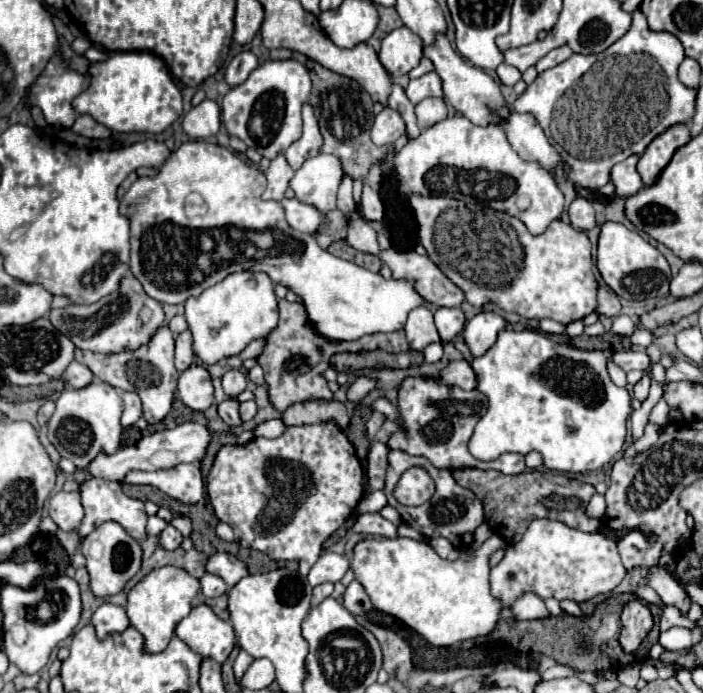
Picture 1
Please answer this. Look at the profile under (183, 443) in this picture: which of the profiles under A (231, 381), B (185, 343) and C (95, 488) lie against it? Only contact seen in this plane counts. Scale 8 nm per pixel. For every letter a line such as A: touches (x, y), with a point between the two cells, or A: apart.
A: apart
B: apart
C: touches (107, 479)

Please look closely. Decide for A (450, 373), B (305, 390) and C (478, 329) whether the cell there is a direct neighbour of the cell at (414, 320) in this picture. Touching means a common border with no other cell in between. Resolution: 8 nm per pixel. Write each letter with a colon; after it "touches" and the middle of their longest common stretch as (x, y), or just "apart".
A: apart
B: touches (406, 339)
C: apart

